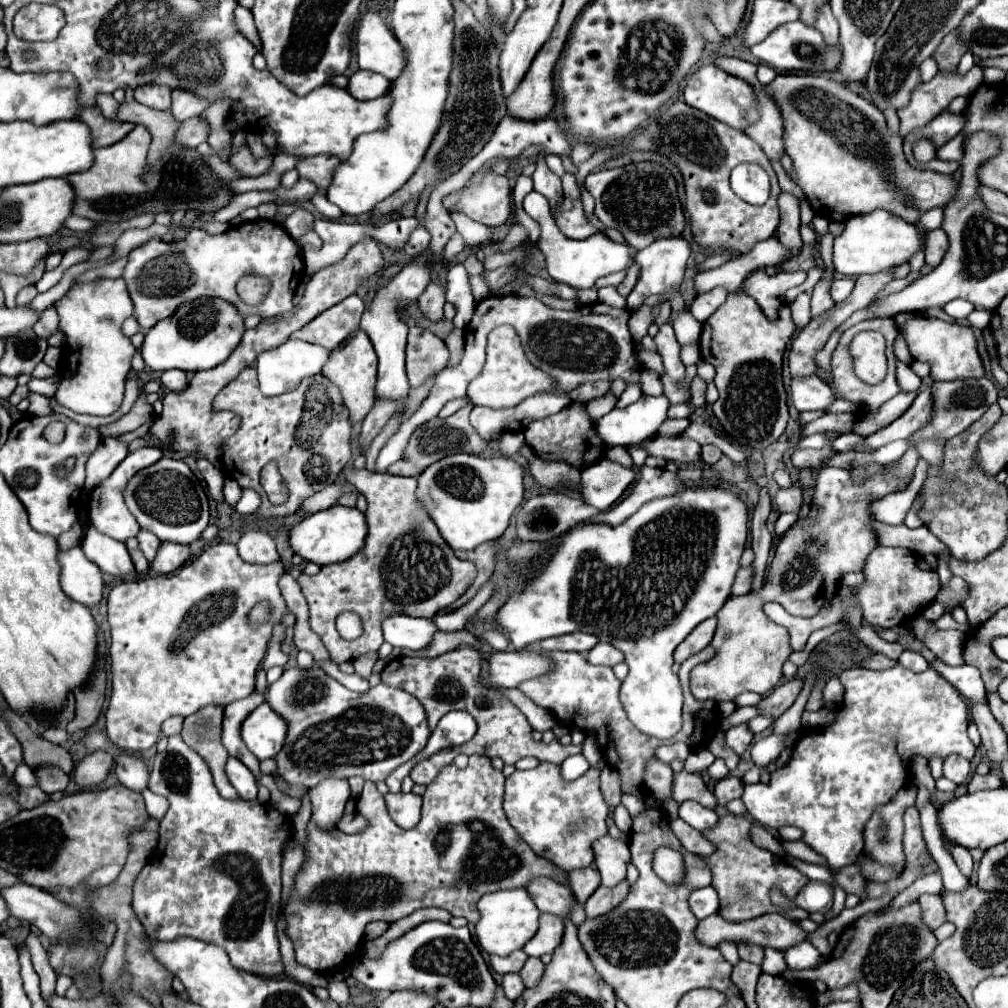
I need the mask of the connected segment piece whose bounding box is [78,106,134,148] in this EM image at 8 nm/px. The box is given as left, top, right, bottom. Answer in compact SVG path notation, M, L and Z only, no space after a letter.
M96 106L82 108L78 120L86 122L90 126L92 138L94 138L94 144L92 144L94 148L112 146L112 144L120 142L134 128L132 122L118 122L118 120L104 118L104 114L100 112L100 108L96 108Z

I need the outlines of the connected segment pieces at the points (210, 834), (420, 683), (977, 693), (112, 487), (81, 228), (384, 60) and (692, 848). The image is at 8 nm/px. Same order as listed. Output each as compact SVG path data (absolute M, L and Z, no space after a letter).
M178 734L170 736L168 748L156 754L148 788L166 796L170 808L160 820L160 842L156 854L132 884L132 908L146 934L162 940L192 936L218 944L226 948L236 968L252 974L280 976L284 972L284 964L278 950L276 920L280 914L282 848L292 840L290 820L270 804L262 804L258 800L224 800L212 782L212 774L204 758L186 746Z
M464 646L436 658L398 656L390 660L388 666L380 672L380 678L384 684L406 690L408 694L416 696L422 702L430 726L436 726L438 720L450 710L466 710L474 716L478 724L478 732L474 734L474 740L470 740L468 744L442 750L432 755L432 758L416 764L414 770L410 772L410 778L416 784L430 784L444 766L452 764L452 760L458 754L468 754L468 756L482 754L486 758L502 758L504 764L516 764L520 758L526 758L526 756L534 756L542 762L562 764L568 756L582 752L582 746L574 746L574 744L562 746L558 740L554 740L552 744L534 742L532 726L528 724L526 716L508 698L500 696L500 692L478 684L478 670L480 670L480 652L472 646Z
M934 658L928 662L936 672L940 672L954 688L958 688L958 692L972 702L980 702L980 704L988 704L986 702L986 690L980 678L980 672L974 666L948 666L942 660Z
M144 446L144 448L138 448L134 452L130 452L120 464L118 468L110 474L110 478L106 478L96 490L92 490L90 494L90 520L92 524L102 532L102 534L108 534L120 542L126 542L128 538L136 536L140 532L140 526L136 522L136 518L132 516L132 512L128 512L128 506L124 502L124 488L128 486L128 480L138 474L140 470L144 470L146 466L152 466L156 464L160 458L162 458L162 450L156 448L156 446Z
M70 216L66 220L66 228L72 232L92 232L96 228L96 222L82 218L82 216Z
M366 12L358 20L354 30L354 48L360 68L384 74L388 80L396 80L406 66L404 46L374 12Z
M681 818L670 821L670 827L680 840L682 846L689 852L701 856L709 856L715 851L715 847L699 832L692 828Z

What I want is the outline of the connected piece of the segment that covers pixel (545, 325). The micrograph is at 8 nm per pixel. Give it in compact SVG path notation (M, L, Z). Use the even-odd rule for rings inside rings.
M518 294L488 296L488 298L480 300L476 304L474 318L470 320L470 324L464 330L466 348L464 348L462 362L454 368L444 368L436 376L436 384L434 384L432 392L428 394L428 398L420 404L420 408L408 420L402 422L400 430L380 450L380 456L376 460L378 462L376 472L386 472L386 468L390 464L398 462L404 454L404 448L408 446L412 432L416 428L420 428L422 424L430 422L432 418L436 418L448 400L466 396L466 388L468 388L470 380L476 378L484 368L486 338L494 328L502 326L502 324L510 324L516 328L528 360L536 368L550 372L552 378L558 382L560 390L574 390L576 386L580 386L582 382L588 382L588 380L622 378L624 382L638 384L640 364L634 358L636 344L632 340L632 334L628 332L628 318L630 318L628 310L616 310L616 308L610 308L600 302L596 302L592 306L584 306L584 312L582 310L566 312L566 310L552 310L546 304L542 304L538 298L524 298Z

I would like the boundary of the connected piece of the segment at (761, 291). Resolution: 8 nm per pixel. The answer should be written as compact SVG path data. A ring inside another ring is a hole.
M760 272L760 276L748 276L744 280L744 292L754 298L768 320L776 320L780 306L784 306L784 294L786 290L802 284L806 280L806 272L780 272L774 276L768 276L766 272Z

